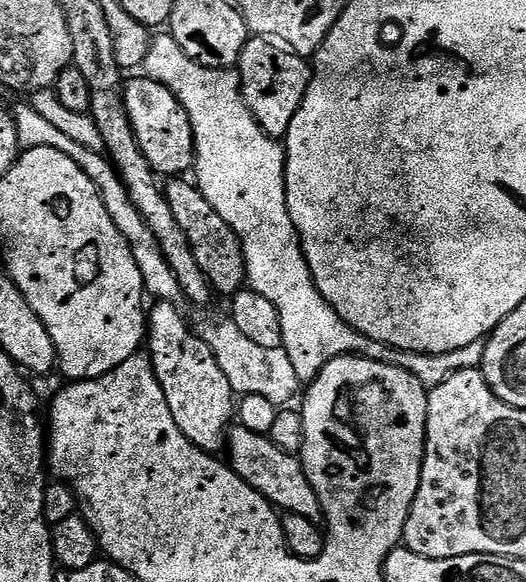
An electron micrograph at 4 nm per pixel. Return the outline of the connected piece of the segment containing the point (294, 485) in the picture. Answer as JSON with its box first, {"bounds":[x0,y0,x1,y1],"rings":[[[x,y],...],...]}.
{"bounds":[225,424,320,520],"rings":[[[238,424],[232,425],[225,435],[225,458],[237,477],[248,488],[257,491],[266,502],[271,503],[276,511],[312,520],[320,517],[317,496],[307,482],[300,459],[283,454],[268,435],[249,432],[249,428]]]}

